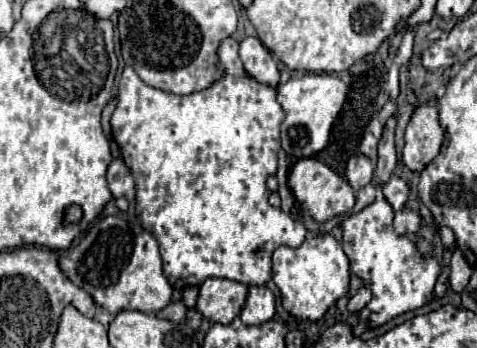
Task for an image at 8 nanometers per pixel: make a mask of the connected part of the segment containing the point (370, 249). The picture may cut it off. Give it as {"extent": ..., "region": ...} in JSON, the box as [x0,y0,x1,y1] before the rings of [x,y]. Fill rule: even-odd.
{"extent":[342,197,440,329],"region":[[[376,197],[370,205],[366,205],[360,213],[354,213],[350,217],[346,217],[342,221],[342,249],[350,259],[350,271],[362,279],[364,285],[370,287],[372,291],[372,299],[366,303],[364,309],[360,309],[360,321],[368,325],[368,329],[380,327],[388,321],[392,321],[394,317],[406,313],[406,311],[414,311],[424,307],[426,303],[430,303],[436,295],[434,295],[434,285],[436,279],[440,275],[440,263],[430,257],[430,255],[422,255],[418,251],[418,247],[414,245],[414,241],[410,241],[408,237],[400,237],[396,235],[393,229],[394,211],[391,205],[384,197]]]}

